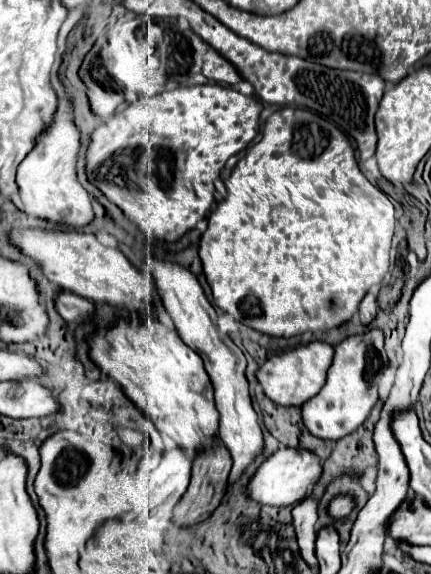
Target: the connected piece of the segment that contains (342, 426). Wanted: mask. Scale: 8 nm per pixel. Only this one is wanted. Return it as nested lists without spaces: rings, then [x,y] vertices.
[[[370,329],[364,335],[350,335],[338,343],[326,385],[316,397],[302,405],[302,419],[308,431],[320,439],[332,441],[356,431],[378,401],[378,381],[386,363],[388,355],[384,351],[384,333],[380,329]]]

